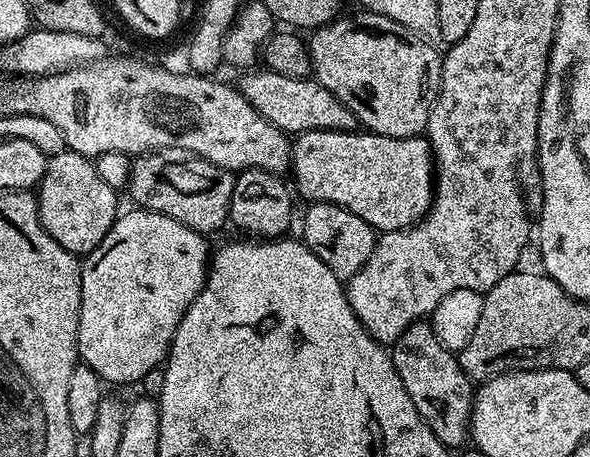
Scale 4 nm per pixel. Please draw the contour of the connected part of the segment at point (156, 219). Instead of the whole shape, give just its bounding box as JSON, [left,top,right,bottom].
[76,207,210,386]

